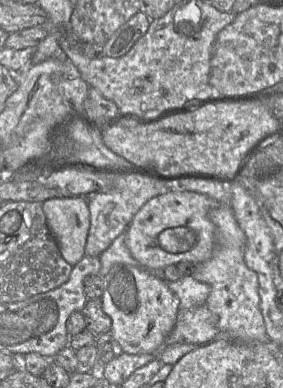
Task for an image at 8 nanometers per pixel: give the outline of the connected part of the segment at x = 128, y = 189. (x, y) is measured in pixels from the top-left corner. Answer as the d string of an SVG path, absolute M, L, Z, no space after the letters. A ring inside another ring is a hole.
M97 171L104 181L104 190L87 197L90 228L85 245L85 256L99 256L126 231L134 215L150 199L168 191L166 182L150 176L127 171Z

